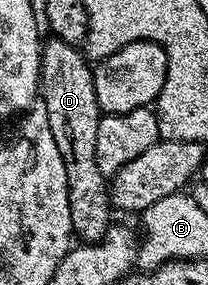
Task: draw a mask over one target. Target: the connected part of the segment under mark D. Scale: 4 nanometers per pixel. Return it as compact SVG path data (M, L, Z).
M50 37L41 47L39 98L47 108L47 124L51 124L51 136L55 136L59 156L63 156L63 168L67 168L67 204L71 210L74 235L82 243L97 242L111 225L109 182L107 176L103 172L99 172L99 164L95 164L95 132L99 132L99 120L103 115L95 100L92 69L90 63L87 64L85 61L87 61L86 55L78 47L55 37Z

